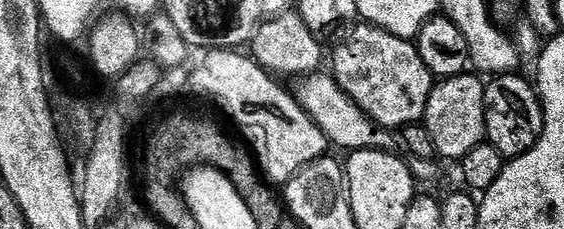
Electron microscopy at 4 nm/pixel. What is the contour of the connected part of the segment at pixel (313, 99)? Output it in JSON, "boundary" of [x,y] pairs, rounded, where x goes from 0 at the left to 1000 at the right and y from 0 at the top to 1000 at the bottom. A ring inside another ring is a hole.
{"boundary":[[[567,306],[553,314],[550,332],[535,336],[530,367],[520,384],[520,415],[555,515],[555,533],[567,568],[580,590],[582,616],[601,646],[610,646],[610,668],[644,664],[651,646],[663,646],[667,664],[693,664],[699,629],[704,629],[691,572],[670,555],[615,410],[605,393],[605,376],[594,354],[592,328],[576,323]]]}

